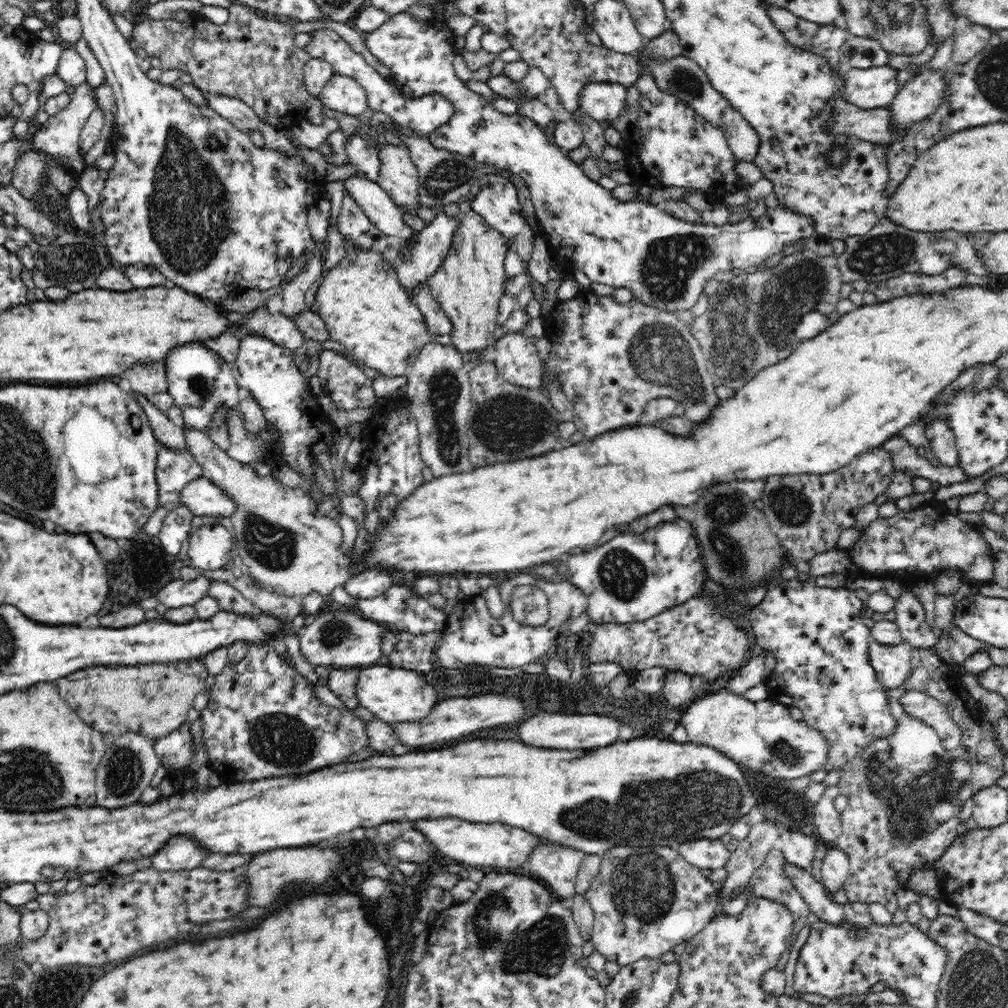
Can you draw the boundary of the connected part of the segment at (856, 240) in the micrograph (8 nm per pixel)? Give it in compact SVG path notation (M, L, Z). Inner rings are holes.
M887 217L881 218L866 233L860 236L849 236L844 239L845 249L837 257L837 267L841 272L843 282L881 282L900 276L904 273L922 272L940 274L952 265L962 265L976 276L992 276L982 261L976 258L970 240L964 240L956 232L936 232L922 234L902 226L898 226ZM956 244L960 244L960 252L956 258Z

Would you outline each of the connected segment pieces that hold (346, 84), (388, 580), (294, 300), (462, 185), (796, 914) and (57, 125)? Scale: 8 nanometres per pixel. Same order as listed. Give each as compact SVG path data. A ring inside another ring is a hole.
M332 76L318 97L328 108L350 116L359 117L368 110L366 91L349 76Z
M363 570L357 573L344 588L353 596L375 597L388 593L396 584L396 576L390 570Z
M315 245L314 254L307 261L306 266L301 273L287 285L282 285L283 304L281 315L296 320L298 314L306 312L309 307L306 306L306 290L312 286L312 283L318 278L324 258L321 258L321 249Z
M396 131L394 132L398 138L402 139L407 146L409 146L409 153L414 165L416 165L418 171L418 178L420 181L420 204L430 208L442 208L445 204L452 204L452 202L458 202L461 198L468 194L468 190L479 182L479 178L482 173L479 171L480 164L477 163L473 158L461 155L460 153L455 153L448 151L446 149L434 147L432 143L429 142L426 137L408 138L398 135Z
M770 850L765 862L756 869L749 886L756 898L776 901L791 912L795 920L794 936L796 936L807 925L810 910L793 881L787 876L786 866L783 852Z
M86 82L77 86L75 92L72 93L72 100L70 104L54 114L43 123L39 123L36 132L32 134L32 149L45 154L54 155L62 166L70 165L76 170L85 169L84 157L82 157L80 150L80 134L82 128L86 124L90 113L96 109L94 101L88 97Z

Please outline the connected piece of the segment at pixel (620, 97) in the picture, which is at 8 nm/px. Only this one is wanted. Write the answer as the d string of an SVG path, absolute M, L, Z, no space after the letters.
M620 83L586 84L580 92L580 108L598 121L612 121L626 112L628 87Z

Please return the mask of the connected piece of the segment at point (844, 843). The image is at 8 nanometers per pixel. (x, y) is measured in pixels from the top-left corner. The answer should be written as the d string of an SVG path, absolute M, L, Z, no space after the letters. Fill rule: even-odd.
M914 648L911 665L908 680L900 688L887 691L888 706L896 721L892 732L871 742L868 748L840 767L838 787L847 798L847 808L840 813L842 835L833 845L833 848L848 855L850 862L849 876L843 887L848 902L880 902L892 914L899 909L896 894L900 889L906 888L912 871L925 870L934 864L956 840L956 820L963 802L979 790L996 785L996 781L1004 774L1002 757L994 747L990 725L976 710L976 701L963 688L956 667L944 663L932 648ZM912 689L922 690L946 706L951 719L962 730L960 745L954 750L946 752L932 727L914 720L904 712L899 698Z

